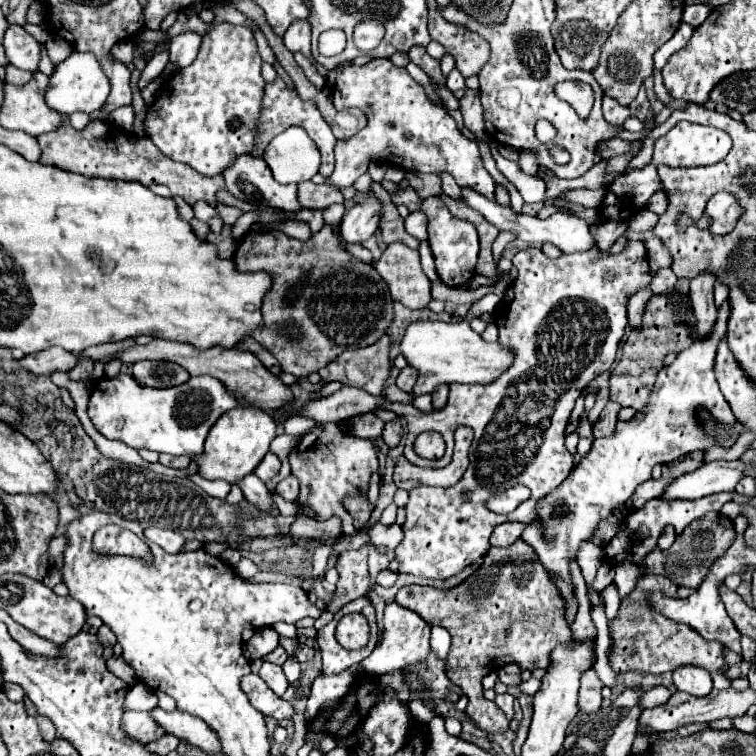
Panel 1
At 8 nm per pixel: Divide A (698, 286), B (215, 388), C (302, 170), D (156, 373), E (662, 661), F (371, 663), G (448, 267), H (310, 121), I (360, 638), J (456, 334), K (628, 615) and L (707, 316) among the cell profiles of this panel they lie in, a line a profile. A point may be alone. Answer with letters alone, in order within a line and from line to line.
A L
B
C
D
E K
F
G
H
I
J

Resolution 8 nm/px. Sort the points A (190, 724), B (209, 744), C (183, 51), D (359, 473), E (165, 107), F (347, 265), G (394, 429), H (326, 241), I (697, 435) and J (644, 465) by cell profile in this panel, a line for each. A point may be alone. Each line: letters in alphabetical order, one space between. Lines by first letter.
A B
C
D
E
F H
G
I J

